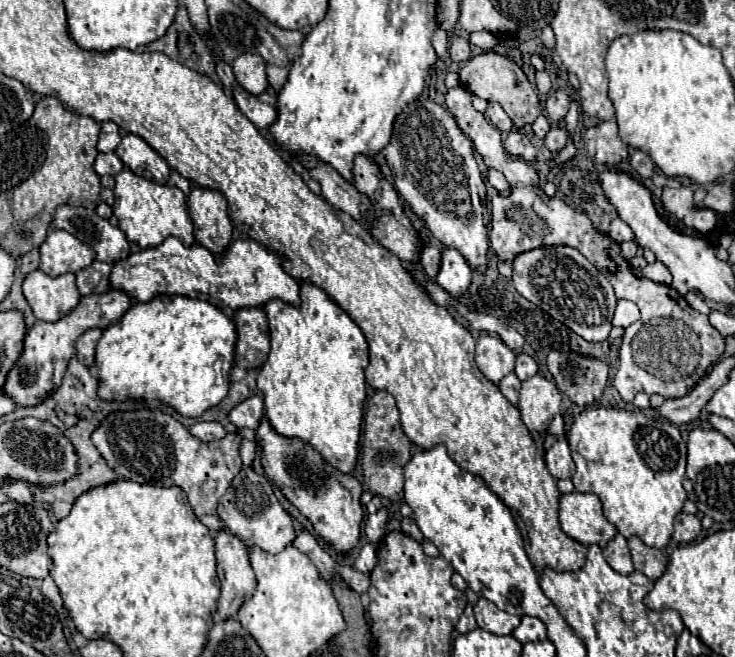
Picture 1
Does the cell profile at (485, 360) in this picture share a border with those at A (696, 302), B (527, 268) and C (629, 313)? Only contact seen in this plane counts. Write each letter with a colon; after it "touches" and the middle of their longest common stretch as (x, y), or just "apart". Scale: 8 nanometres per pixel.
A: apart
B: apart
C: apart

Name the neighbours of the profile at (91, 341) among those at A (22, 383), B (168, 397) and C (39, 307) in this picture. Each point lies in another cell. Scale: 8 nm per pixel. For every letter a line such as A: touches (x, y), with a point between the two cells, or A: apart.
A: touches (82, 334)
B: touches (95, 348)
C: apart

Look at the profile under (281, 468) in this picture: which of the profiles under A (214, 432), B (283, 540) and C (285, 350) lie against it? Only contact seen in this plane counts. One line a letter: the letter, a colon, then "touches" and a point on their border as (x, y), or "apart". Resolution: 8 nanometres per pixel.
A: apart
B: touches (268, 478)
C: touches (308, 443)

